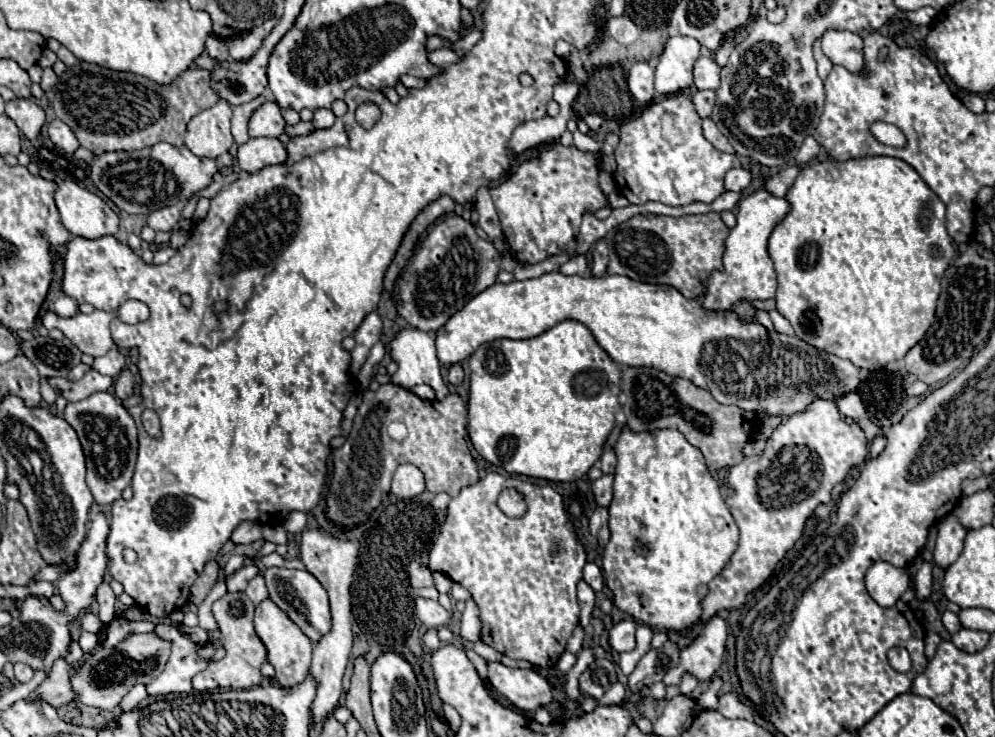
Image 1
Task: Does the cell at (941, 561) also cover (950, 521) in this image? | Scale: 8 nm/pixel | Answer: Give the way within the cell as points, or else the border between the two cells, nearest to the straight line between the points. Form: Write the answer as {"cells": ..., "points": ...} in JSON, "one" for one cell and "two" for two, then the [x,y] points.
{"cells":"one","points":[[942,559]]}

